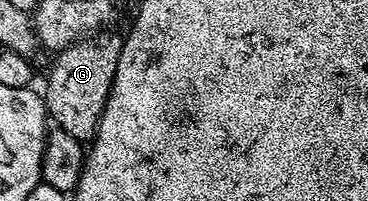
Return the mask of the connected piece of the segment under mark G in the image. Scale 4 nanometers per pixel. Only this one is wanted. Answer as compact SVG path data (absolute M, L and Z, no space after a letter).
M102 31L76 45L69 45L60 50L57 57L48 66L49 78L43 88L43 100L52 124L58 129L67 131L76 141L92 142L97 133L99 119L105 110L109 92L115 79L115 67L119 67L122 34L114 31Z

